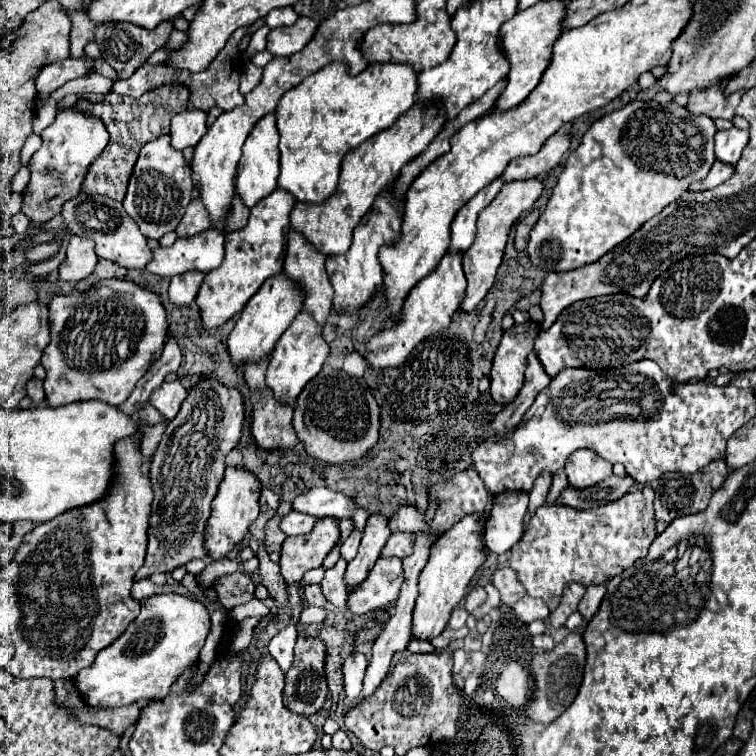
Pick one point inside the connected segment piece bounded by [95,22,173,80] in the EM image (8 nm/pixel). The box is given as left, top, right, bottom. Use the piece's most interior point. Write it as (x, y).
(126, 47)

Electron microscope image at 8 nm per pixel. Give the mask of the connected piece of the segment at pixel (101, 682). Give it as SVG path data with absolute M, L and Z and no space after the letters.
M155 594L141 600L141 614L113 644L103 648L95 662L73 680L85 704L93 708L129 706L139 700L161 700L177 676L197 662L209 634L207 608L179 594Z

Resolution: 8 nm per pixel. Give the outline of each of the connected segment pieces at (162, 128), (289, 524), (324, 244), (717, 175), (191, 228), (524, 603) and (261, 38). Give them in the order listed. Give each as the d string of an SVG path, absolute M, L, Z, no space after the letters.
M163 84L161 88L153 88L153 92L145 92L139 100L133 100L129 96L109 92L103 102L89 102L87 98L79 98L75 108L83 114L97 116L105 122L107 132L111 136L109 144L101 152L97 160L89 166L89 172L83 180L83 192L93 196L93 194L103 194L113 200L123 200L127 192L127 182L131 176L131 170L135 166L135 160L139 156L139 150L151 140L161 134L169 132L169 122L175 114L187 110L187 100L189 100L189 90L183 84Z
M289 512L283 520L281 520L281 530L287 536L297 536L297 534L307 534L315 528L317 518L315 516L305 516L301 512Z
M415 104L411 112L405 112L405 116L401 116L401 120L393 124L393 128L379 132L377 136L373 136L373 140L363 142L355 152L349 152L345 156L337 192L327 204L295 204L291 212L291 230L303 234L321 254L345 254L351 246L353 228L371 210L375 198L393 186L401 168L407 162L415 160L429 146L429 142L441 132L443 124L443 112L437 106Z
M715 160L713 166L711 166L711 170L709 170L709 174L707 174L707 178L701 180L701 182L693 182L689 190L709 190L709 188L715 188L715 186L723 184L731 176L733 176L733 166Z
M195 198L195 200L191 200L191 204L189 204L189 208L187 208L185 216L181 218L181 224L177 226L175 232L179 238L189 238L189 236L201 234L207 228L211 228L207 212L205 212L203 204L199 204Z
M523 596L523 600L519 600L513 606L513 612L521 622L545 620L549 616L549 608L545 606L545 602L541 598L531 598L531 596Z
M263 26L263 28L259 28L259 30L251 36L251 44L249 44L247 50L245 50L247 56L253 56L253 54L265 50L265 38L267 38L267 34L269 34L269 28Z

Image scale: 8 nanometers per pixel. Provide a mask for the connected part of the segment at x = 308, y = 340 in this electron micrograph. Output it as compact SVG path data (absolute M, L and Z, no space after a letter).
M299 312L291 326L277 340L267 366L267 386L273 390L275 400L285 406L293 406L305 384L319 374L327 354L329 346L321 336L321 328L317 328L315 320L307 312Z

